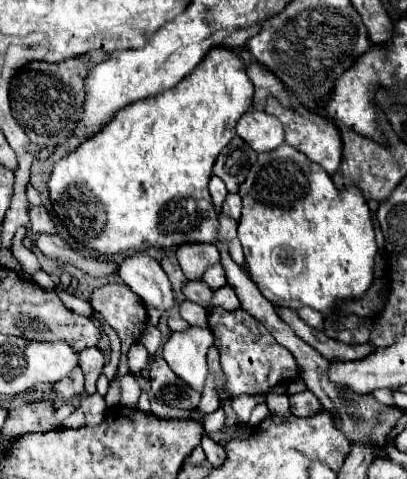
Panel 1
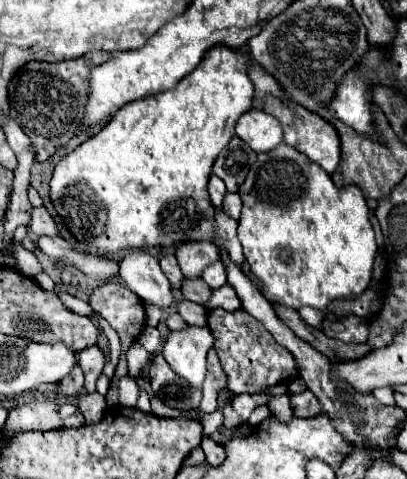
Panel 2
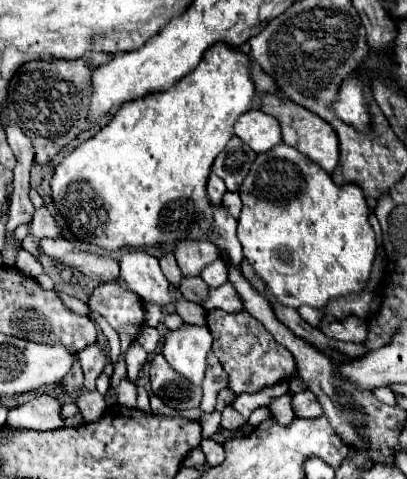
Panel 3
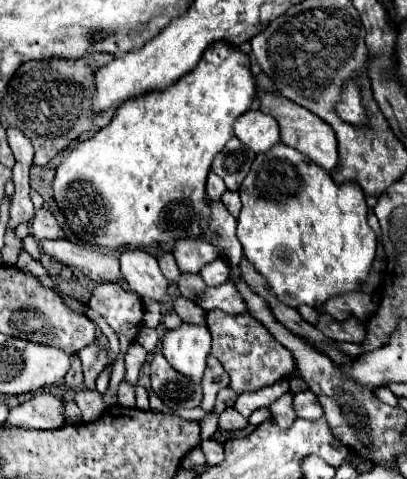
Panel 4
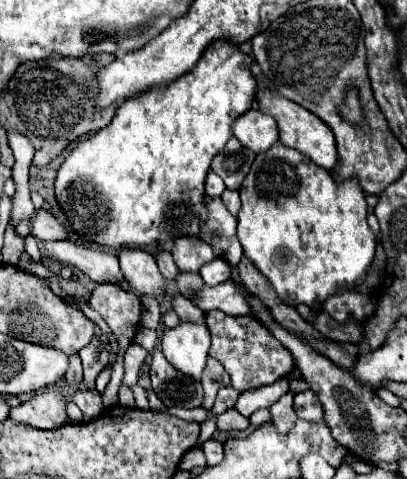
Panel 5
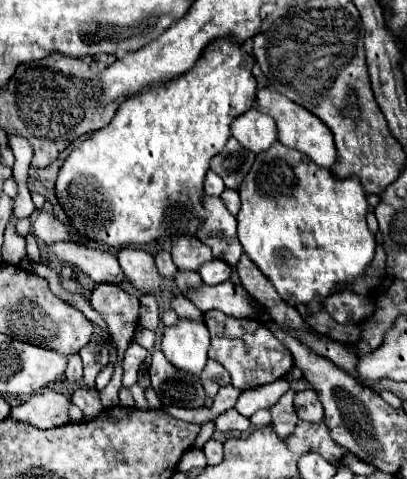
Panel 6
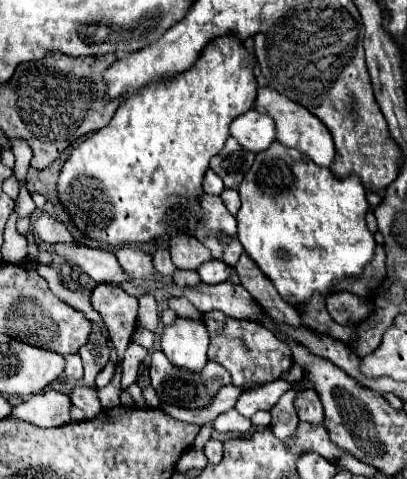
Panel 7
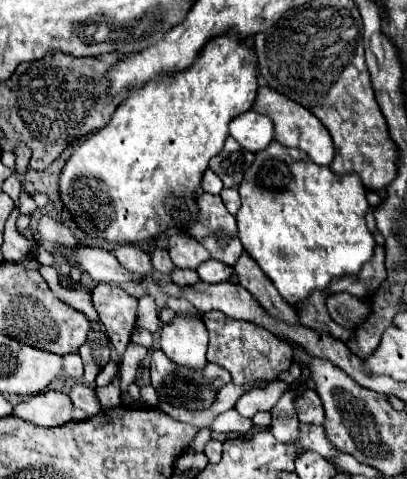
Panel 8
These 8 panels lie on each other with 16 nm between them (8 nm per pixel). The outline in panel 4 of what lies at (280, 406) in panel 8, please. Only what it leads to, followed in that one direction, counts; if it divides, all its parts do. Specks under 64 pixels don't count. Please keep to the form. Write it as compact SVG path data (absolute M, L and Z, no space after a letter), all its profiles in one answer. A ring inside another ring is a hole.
M284 394L280 396L272 406L270 406L270 412L272 412L272 420L282 428L282 430L288 430L294 420L296 420L296 414L292 410L292 394Z

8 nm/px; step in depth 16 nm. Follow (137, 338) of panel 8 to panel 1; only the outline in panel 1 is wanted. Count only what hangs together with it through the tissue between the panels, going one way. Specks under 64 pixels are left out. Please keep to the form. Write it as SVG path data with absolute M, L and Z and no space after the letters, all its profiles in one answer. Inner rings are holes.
M148 326L144 330L144 336L140 336L138 340L140 344L144 344L144 348L150 352L150 354L156 354L158 348L162 346L162 336L160 336L160 330L154 328L154 326Z

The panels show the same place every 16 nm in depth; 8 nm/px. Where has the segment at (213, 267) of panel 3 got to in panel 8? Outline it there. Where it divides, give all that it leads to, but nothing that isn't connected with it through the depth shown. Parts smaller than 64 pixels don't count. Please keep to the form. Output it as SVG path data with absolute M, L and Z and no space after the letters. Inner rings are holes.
M206 260L204 264L200 264L200 268L196 268L200 280L208 282L208 284L218 284L218 282L226 282L232 278L232 266L220 262L220 260Z

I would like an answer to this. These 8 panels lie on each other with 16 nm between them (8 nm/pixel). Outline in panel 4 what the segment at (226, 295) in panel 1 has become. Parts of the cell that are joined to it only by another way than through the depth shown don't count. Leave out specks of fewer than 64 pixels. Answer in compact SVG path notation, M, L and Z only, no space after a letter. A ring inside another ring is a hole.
M228 280L220 286L214 286L214 288L204 288L204 296L200 296L196 300L196 304L208 312L208 310L222 310L226 314L246 314L248 308L246 308L246 302L242 298L242 294L236 290L236 286Z

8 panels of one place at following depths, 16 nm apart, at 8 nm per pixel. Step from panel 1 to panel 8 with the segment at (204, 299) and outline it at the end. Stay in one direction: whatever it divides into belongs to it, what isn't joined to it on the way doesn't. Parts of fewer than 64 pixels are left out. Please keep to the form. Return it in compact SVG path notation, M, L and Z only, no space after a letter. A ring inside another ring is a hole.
M174 268L172 274L170 274L170 280L178 286L192 286L196 284L200 278L196 274L196 270L180 270L180 268Z

